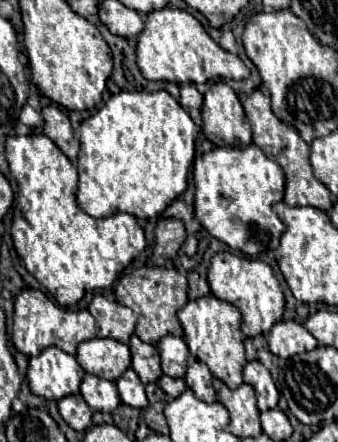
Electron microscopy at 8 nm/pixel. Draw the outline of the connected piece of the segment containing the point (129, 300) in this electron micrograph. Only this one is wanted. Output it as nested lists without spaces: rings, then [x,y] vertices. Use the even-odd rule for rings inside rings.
[[[141,266],[131,274],[121,276],[115,286],[115,298],[119,304],[125,304],[137,314],[135,334],[149,344],[157,344],[163,336],[183,336],[181,322],[177,320],[177,310],[188,302],[188,282],[186,276],[175,268],[149,268]]]

